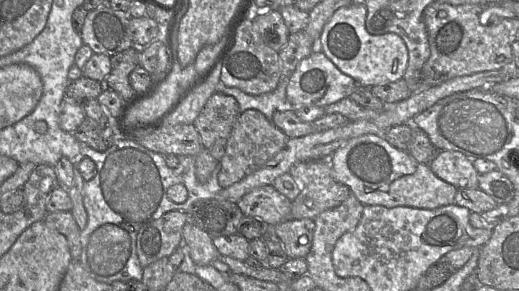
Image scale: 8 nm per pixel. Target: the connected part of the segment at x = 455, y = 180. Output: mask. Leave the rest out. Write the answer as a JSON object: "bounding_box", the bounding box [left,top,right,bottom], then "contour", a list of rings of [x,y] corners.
{"bounding_box":[428,151,479,189],"contour":[[[439,151],[428,166],[437,177],[456,189],[478,188],[479,173],[462,153]]]}

